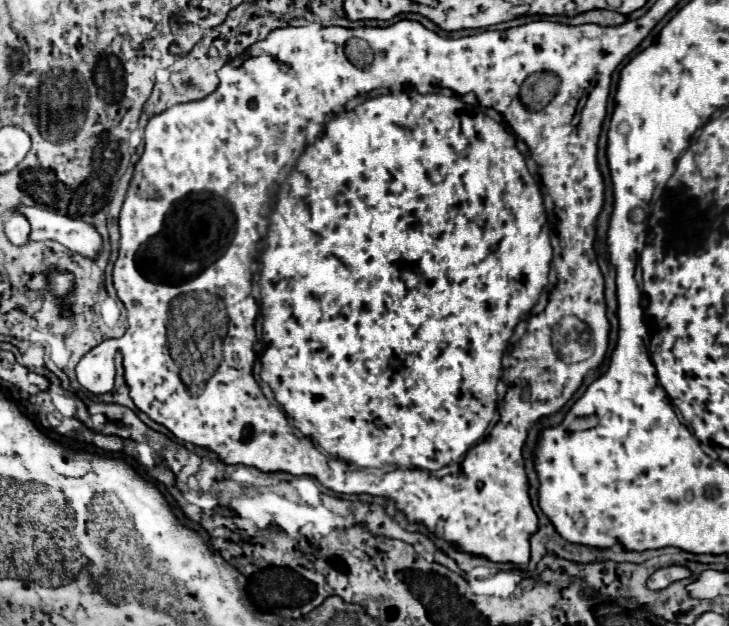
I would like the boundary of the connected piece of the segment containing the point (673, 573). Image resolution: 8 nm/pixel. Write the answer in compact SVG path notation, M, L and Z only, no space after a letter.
M666 566L666 568L658 568L650 578L648 578L648 588L652 590L662 590L666 588L668 584L676 582L676 580L686 580L690 578L692 572L686 568L686 566Z

